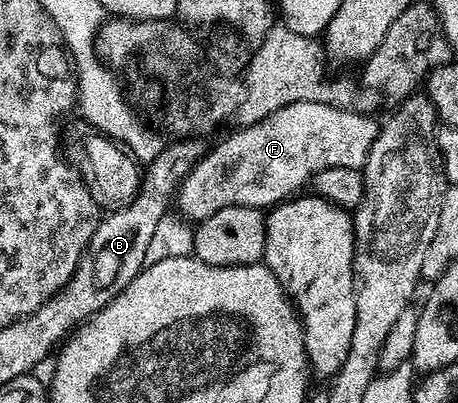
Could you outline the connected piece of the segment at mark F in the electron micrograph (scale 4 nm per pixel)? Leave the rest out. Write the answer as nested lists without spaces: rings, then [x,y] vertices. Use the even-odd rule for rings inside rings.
[[[297,102],[272,112],[256,124],[235,129],[235,134],[228,135],[215,150],[207,149],[202,159],[190,170],[189,178],[183,178],[180,197],[176,202],[176,206],[182,209],[181,217],[197,224],[220,212],[220,208],[273,208],[293,199],[301,191],[298,189],[306,181],[309,183],[321,170],[352,168],[361,171],[378,135],[380,122],[366,114],[357,114],[356,111],[354,108],[329,106],[327,102]]]

